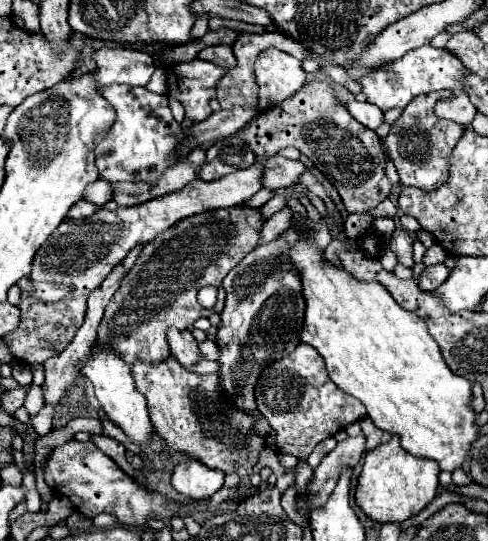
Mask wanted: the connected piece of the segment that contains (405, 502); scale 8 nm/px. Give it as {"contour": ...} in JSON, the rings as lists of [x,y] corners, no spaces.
{"contour":[[[393,436],[389,442],[369,450],[363,458],[363,470],[359,476],[355,502],[359,508],[377,522],[403,522],[417,516],[437,494],[439,486],[439,466],[435,460],[425,460],[411,456]]]}

